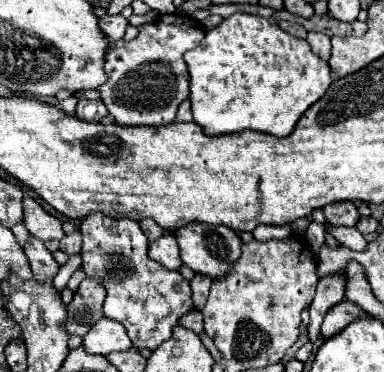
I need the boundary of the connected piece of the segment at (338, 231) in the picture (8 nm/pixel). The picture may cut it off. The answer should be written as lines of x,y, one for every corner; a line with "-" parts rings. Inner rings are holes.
332,226
328,228
328,232
336,238
338,244
350,248
350,250
356,250
356,252
362,252
368,248
368,242
366,238
362,236
362,232
358,228
346,228
346,226

